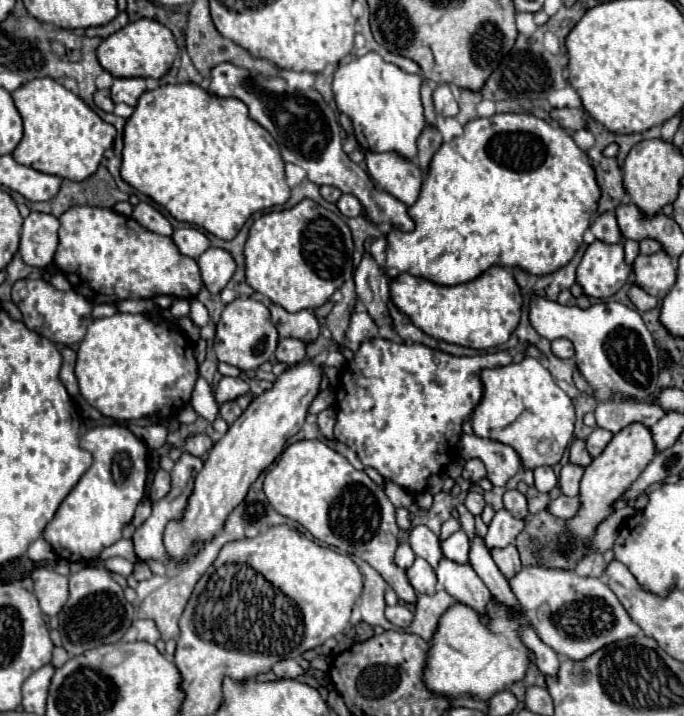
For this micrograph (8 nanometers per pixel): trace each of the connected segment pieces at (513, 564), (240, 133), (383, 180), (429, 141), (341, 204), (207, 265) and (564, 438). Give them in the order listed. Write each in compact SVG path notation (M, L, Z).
M507 546L507 548L501 548L501 550L493 550L491 552L495 564L499 566L501 574L511 580L519 570L521 570L521 560L519 560L519 552L515 546Z
M163 84L155 90L147 90L141 94L137 106L135 106L135 112L131 114L131 118L127 120L125 124L125 146L123 146L123 164L121 164L121 178L131 184L135 190L139 190L141 194L149 196L151 200L155 200L157 204L161 204L163 208L167 208L167 212L175 218L175 220L181 220L181 222L189 222L189 224L197 224L201 228L205 228L209 234L221 238L221 240L233 240L237 236L237 232L241 230L241 226L245 224L245 220L253 214L253 212L259 212L263 208L271 208L271 206L277 206L277 204L285 204L289 200L289 194L291 194L291 188L287 186L285 182L285 162L281 160L281 154L279 154L279 146L277 142L273 140L273 136L261 126L257 124L255 120L249 118L247 114L247 106L239 100L239 98L219 98L215 94L211 94L209 90L197 86L197 84Z
M367 152L365 156L369 176L391 196L401 200L407 206L413 206L423 184L423 172L415 162L401 160L393 152Z
M427 126L427 128L423 130L423 134L419 136L419 140L417 140L417 148L419 148L417 162L419 162L419 168L421 168L423 172L429 170L431 158L433 158L433 154L441 148L441 144L443 144L443 140L441 140L441 134L439 134L437 128Z
M341 194L341 198L337 200L337 208L341 210L343 216L359 216L361 214L361 204L353 194Z
M207 248L199 256L197 264L201 268L203 284L207 286L207 290L211 294L219 294L227 286L227 282L231 280L233 272L235 272L235 260L223 248Z
M523 358L517 364L483 370L481 382L485 390L481 404L471 416L473 432L479 438L511 446L519 454L523 470L557 464L573 440L575 408L571 398L555 384L549 370L537 358Z

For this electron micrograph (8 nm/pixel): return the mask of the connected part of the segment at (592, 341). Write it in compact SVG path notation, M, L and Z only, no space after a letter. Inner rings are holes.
M531 294L531 304L529 304L529 320L531 326L535 328L537 334L541 334L547 340L557 340L557 338L567 338L573 342L575 352L577 352L577 366L589 386L595 390L593 396L597 400L609 400L615 394L623 398L645 398L651 396L659 390L659 356L657 348L653 342L651 332L645 328L641 316L627 308L621 302L597 302L589 306L587 310L579 306L563 306L559 302L553 302L541 294Z

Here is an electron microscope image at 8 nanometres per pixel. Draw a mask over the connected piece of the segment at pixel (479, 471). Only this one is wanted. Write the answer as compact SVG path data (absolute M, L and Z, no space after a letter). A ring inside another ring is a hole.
M473 458L473 460L467 460L467 462L465 462L463 472L461 472L461 478L469 480L473 486L477 486L479 480L485 478L485 474L487 474L487 472L485 472L485 466L481 464L481 460Z

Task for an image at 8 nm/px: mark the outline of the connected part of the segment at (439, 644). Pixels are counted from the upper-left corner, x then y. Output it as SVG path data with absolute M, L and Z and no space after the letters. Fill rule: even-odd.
M495 600L489 604L489 618L489 626L483 626L479 614L465 604L455 604L445 616L441 616L425 668L425 684L431 692L445 696L473 694L481 700L489 700L505 686L523 680L529 652L525 652L525 646L517 636L517 624L525 624L527 620L509 620L505 608Z

